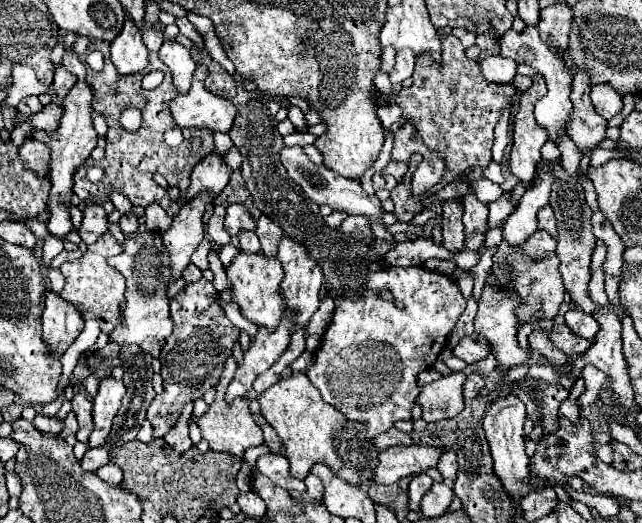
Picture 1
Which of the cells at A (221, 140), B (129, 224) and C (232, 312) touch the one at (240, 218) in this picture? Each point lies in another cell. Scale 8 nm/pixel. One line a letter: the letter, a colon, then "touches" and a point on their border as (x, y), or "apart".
A: apart
B: apart
C: apart

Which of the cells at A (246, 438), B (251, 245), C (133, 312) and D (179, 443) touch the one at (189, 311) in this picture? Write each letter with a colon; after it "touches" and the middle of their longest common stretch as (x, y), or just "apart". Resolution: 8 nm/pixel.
A: touches (222, 370)
B: apart
C: touches (171, 320)
D: touches (177, 419)

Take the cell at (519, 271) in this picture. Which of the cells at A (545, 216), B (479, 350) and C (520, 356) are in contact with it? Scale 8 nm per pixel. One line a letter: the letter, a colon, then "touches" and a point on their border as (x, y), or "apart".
A: touches (546, 232)
B: apart
C: touches (516, 295)

